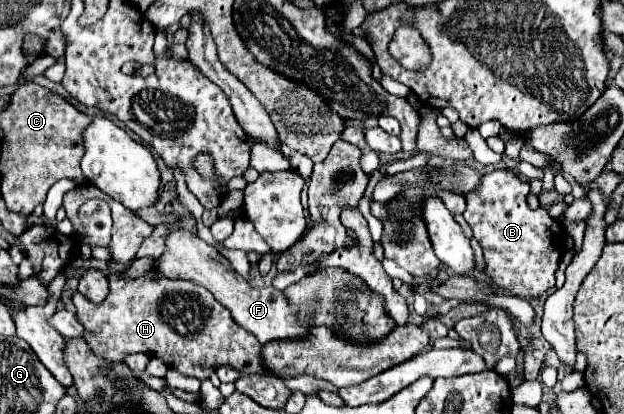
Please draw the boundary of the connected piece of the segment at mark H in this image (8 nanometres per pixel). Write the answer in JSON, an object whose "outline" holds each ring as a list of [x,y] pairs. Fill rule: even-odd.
{"outline":[[[156,267],[142,277],[130,279],[110,273],[110,293],[102,303],[90,303],[82,293],[72,293],[76,315],[84,325],[84,341],[90,349],[110,363],[124,361],[130,353],[146,353],[162,359],[182,375],[208,379],[220,365],[230,365],[242,373],[270,373],[262,365],[262,347],[254,335],[238,327],[230,311],[216,301],[206,287],[168,279]]]}

